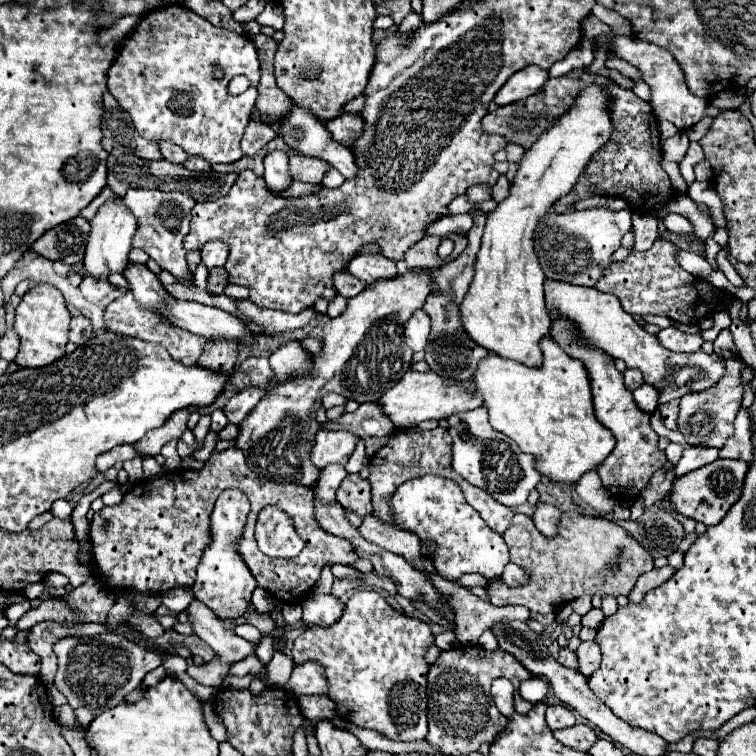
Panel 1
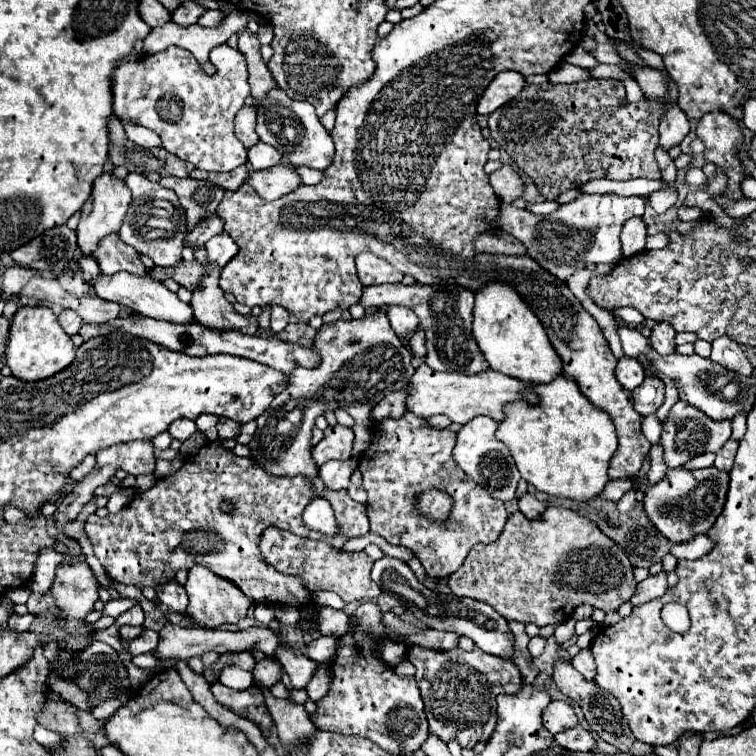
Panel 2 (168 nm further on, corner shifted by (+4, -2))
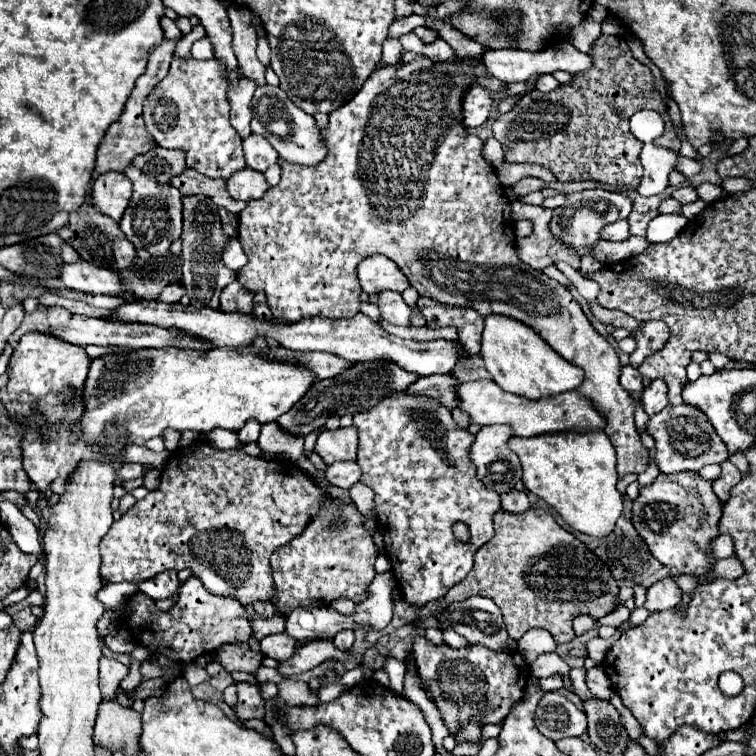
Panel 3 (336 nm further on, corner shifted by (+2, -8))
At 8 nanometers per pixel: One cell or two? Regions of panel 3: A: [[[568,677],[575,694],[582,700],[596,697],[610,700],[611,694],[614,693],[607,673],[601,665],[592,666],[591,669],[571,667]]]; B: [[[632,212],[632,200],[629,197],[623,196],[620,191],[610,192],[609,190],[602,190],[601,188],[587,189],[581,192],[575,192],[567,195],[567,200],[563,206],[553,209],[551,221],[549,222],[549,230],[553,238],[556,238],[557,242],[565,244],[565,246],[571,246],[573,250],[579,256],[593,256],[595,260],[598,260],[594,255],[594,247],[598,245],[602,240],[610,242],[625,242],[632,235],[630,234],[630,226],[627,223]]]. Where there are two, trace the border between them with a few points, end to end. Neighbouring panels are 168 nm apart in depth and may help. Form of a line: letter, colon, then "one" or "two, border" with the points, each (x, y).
A: two, border (586, 669), (585, 684), (595, 697)
B: two, border (626, 220), (619, 219), (609, 223), (601, 231), (602, 239)

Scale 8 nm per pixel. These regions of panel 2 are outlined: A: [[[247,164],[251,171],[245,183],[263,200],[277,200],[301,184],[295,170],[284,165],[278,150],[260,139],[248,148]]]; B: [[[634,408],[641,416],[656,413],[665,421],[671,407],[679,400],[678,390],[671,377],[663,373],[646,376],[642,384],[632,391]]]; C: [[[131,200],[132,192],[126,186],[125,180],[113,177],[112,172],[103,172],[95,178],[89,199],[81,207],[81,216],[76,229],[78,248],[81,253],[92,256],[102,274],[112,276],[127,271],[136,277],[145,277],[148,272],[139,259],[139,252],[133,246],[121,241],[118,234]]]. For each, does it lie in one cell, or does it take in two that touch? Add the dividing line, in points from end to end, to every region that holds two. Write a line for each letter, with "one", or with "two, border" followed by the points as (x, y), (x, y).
A: two, border (282, 162), (263, 169), (251, 169)
B: two, border (658, 374), (659, 379), (663, 383), (664, 392), (662, 402), (656, 412)
C: two, border (117, 233), (113, 232), (104, 236), (96, 244), (91, 254)

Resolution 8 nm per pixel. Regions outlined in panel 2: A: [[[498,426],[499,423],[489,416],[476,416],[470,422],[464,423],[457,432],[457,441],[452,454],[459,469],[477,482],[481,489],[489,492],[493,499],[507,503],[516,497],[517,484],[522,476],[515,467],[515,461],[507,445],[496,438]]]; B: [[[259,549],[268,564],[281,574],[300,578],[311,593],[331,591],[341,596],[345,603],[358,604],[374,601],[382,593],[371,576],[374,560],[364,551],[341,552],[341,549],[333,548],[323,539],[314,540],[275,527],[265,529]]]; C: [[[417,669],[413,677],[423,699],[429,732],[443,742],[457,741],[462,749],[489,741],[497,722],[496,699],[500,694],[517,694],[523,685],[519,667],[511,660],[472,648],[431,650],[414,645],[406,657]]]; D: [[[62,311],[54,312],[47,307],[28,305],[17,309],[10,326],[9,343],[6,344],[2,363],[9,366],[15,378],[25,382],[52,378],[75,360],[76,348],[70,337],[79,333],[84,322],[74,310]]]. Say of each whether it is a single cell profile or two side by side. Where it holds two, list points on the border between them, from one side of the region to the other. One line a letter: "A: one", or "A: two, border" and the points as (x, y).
A: one
B: one
C: one
D: two, border (57, 312), (58, 323), (70, 336)

